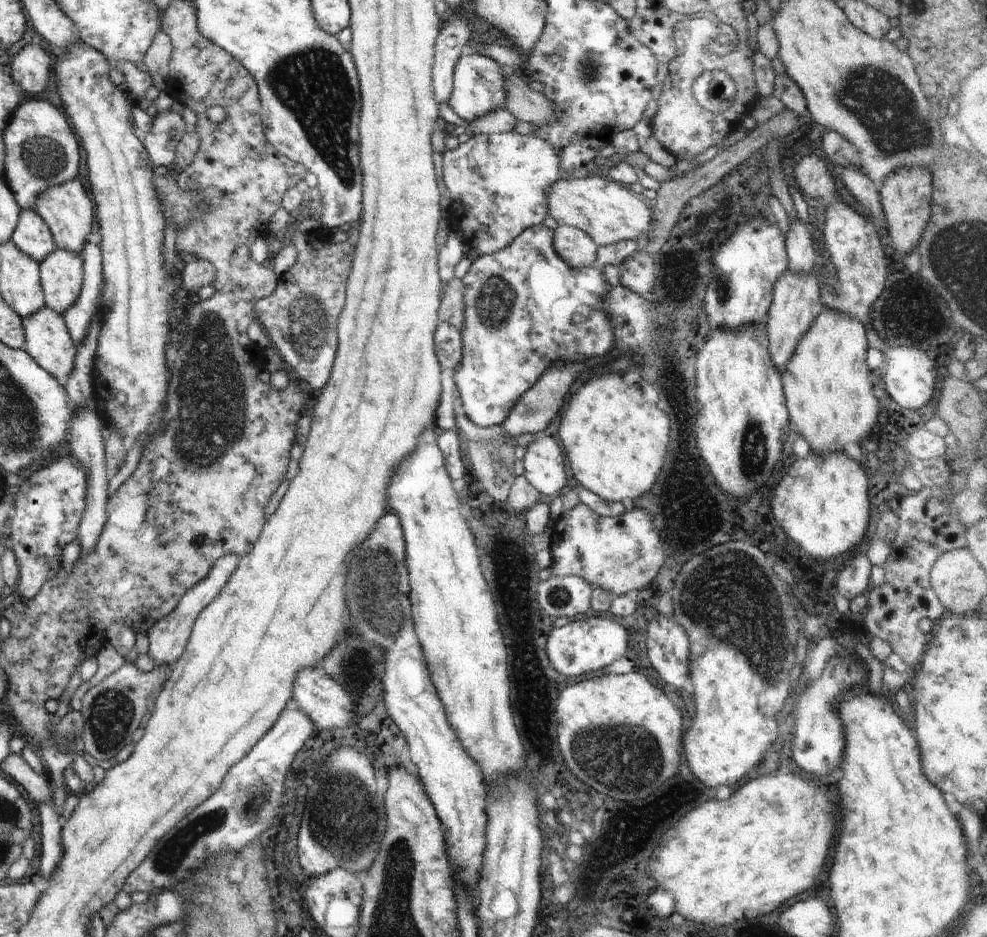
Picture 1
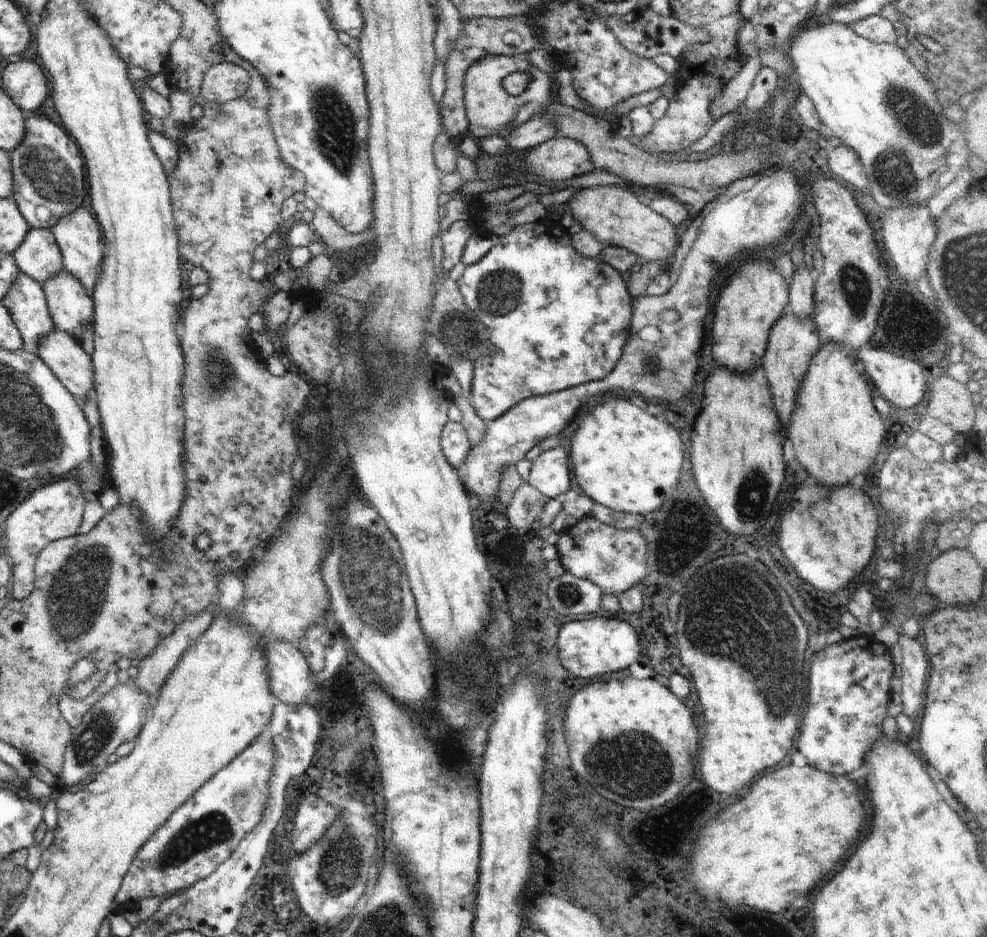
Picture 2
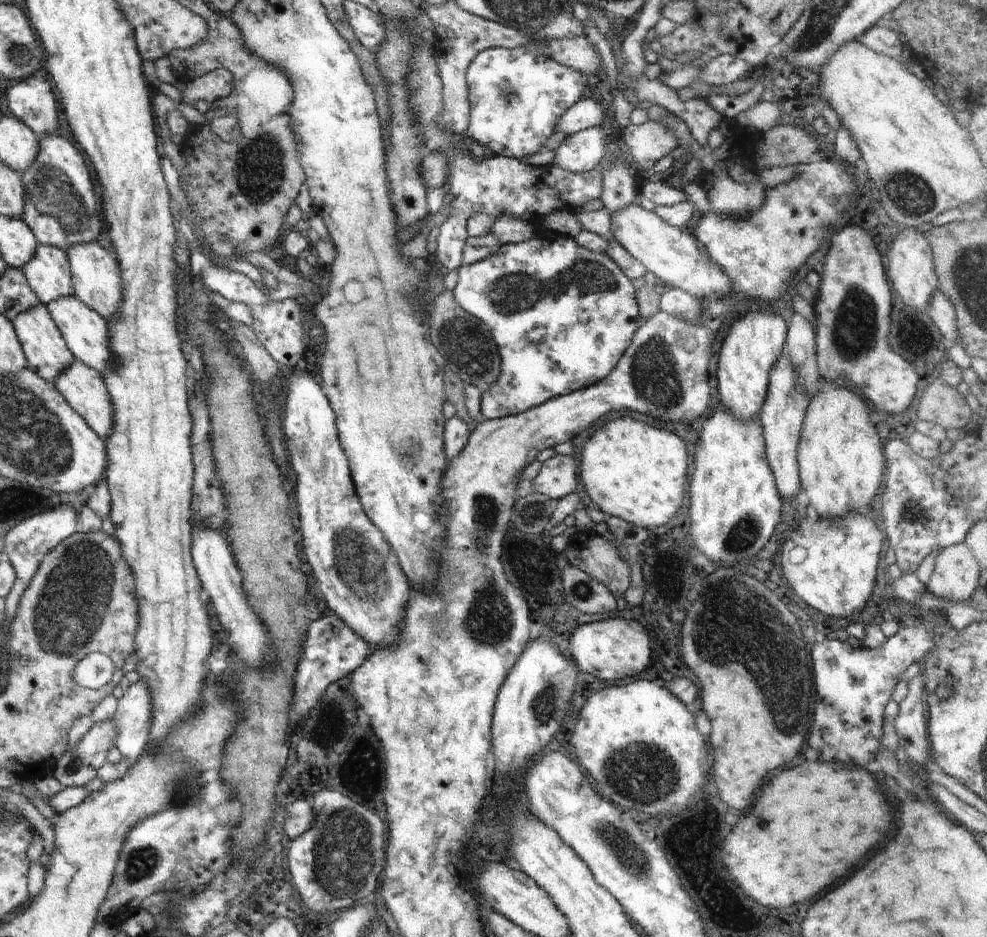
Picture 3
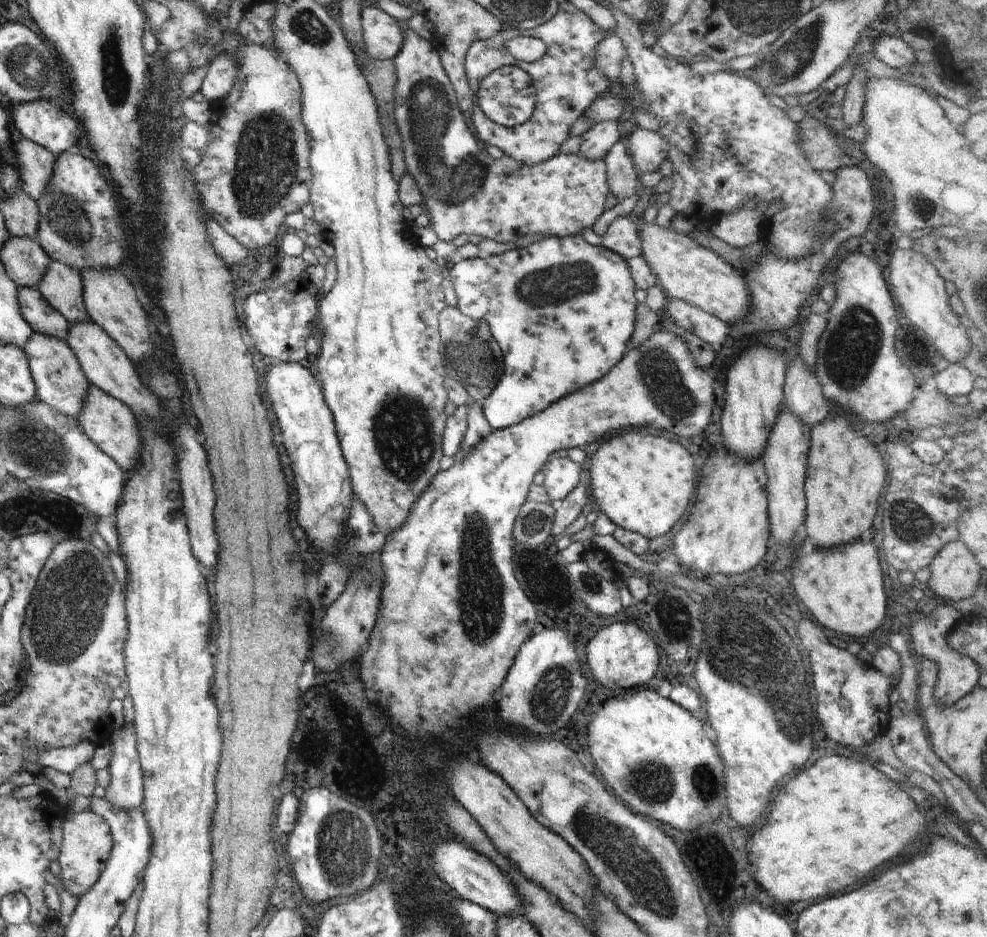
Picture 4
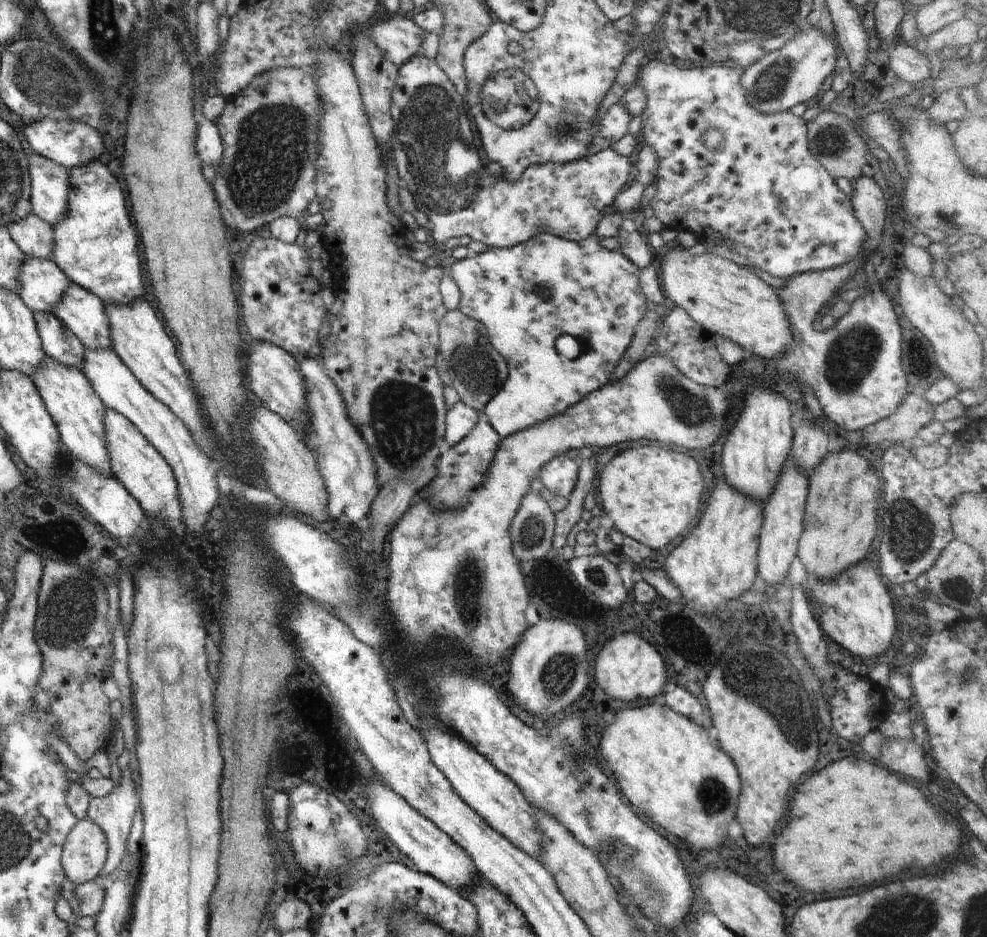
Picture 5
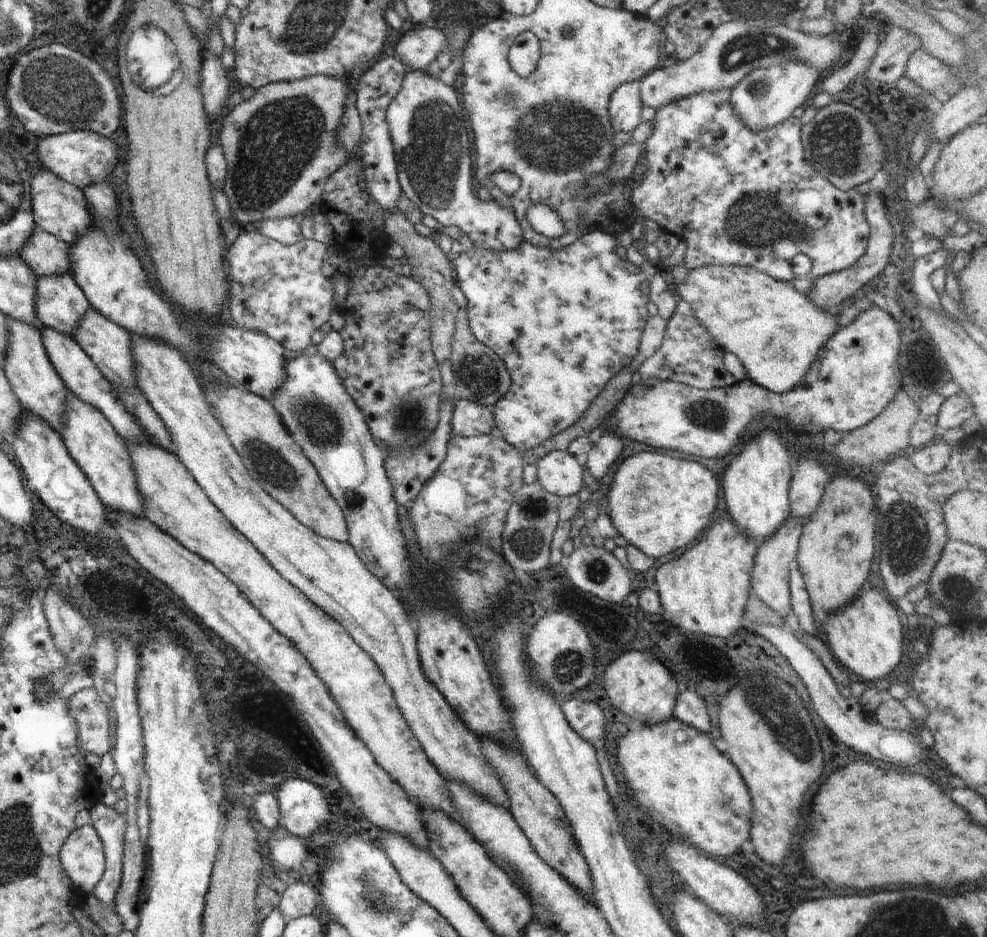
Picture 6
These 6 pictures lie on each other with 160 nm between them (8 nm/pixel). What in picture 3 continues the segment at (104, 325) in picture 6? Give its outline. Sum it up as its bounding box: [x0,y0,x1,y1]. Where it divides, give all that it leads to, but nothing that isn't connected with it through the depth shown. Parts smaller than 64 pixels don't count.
[21,244,74,304]

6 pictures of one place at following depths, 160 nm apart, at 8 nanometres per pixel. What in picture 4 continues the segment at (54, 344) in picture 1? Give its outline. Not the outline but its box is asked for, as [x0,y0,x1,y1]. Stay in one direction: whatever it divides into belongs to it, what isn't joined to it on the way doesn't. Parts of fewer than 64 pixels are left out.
[78,382,141,472]

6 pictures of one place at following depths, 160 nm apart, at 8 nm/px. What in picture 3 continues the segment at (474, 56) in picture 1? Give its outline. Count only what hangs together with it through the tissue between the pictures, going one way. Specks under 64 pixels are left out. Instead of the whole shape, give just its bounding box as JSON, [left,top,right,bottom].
[465,8,590,158]

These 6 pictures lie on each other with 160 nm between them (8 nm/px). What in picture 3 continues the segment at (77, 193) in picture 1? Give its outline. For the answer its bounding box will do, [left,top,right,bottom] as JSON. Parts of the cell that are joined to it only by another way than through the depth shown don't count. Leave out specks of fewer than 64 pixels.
[64,239,123,322]

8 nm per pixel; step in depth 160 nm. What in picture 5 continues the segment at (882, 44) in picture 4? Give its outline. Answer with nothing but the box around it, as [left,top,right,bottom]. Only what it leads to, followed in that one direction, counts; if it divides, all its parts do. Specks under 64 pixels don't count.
[890,41,932,82]

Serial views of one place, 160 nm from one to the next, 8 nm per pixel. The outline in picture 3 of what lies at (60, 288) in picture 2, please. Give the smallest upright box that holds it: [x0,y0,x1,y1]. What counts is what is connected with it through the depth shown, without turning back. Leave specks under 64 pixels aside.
[45,295,113,378]

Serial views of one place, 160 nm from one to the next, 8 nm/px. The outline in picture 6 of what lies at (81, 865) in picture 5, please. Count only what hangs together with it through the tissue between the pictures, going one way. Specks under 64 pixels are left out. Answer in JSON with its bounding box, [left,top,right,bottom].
[61,825,105,894]

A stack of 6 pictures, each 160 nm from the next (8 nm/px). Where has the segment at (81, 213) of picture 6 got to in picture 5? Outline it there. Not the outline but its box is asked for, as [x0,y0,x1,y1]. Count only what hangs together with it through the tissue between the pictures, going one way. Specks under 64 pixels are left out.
[28,154,71,227]

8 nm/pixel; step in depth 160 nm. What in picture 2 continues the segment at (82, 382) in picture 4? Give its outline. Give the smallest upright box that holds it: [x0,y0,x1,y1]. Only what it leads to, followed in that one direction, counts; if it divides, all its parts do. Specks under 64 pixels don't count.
[1,272,55,355]

